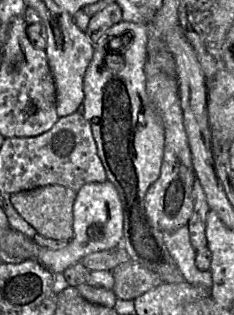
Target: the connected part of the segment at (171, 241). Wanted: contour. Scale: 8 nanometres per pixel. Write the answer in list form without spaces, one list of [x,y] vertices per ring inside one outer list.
[[[182,226],[172,232],[163,231],[163,234],[166,247],[185,280],[211,290],[212,274],[210,271],[200,270],[196,265],[196,251],[190,240],[188,226]]]

